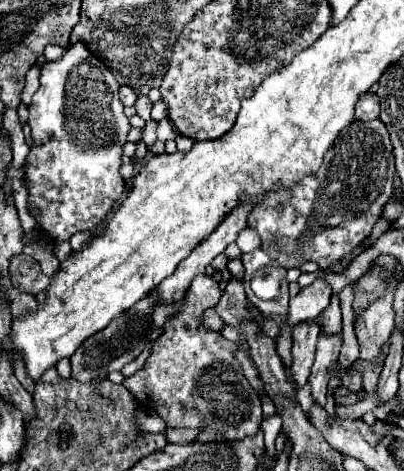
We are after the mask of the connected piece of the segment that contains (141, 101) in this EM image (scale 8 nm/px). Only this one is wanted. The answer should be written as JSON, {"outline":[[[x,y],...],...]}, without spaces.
{"outline":[[[143,95],[143,97],[139,97],[137,101],[135,101],[135,109],[137,109],[137,115],[141,117],[141,119],[145,119],[145,121],[151,121],[151,101],[149,101],[149,97],[147,95]]]}

